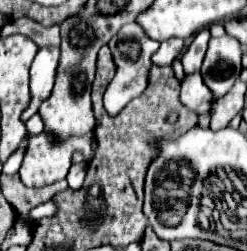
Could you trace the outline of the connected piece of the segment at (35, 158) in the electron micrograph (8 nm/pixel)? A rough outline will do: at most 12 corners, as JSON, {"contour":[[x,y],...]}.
{"contour":[[91,134],[53,144],[49,136],[29,138],[21,164],[25,186],[63,180],[71,156],[93,158]]}

